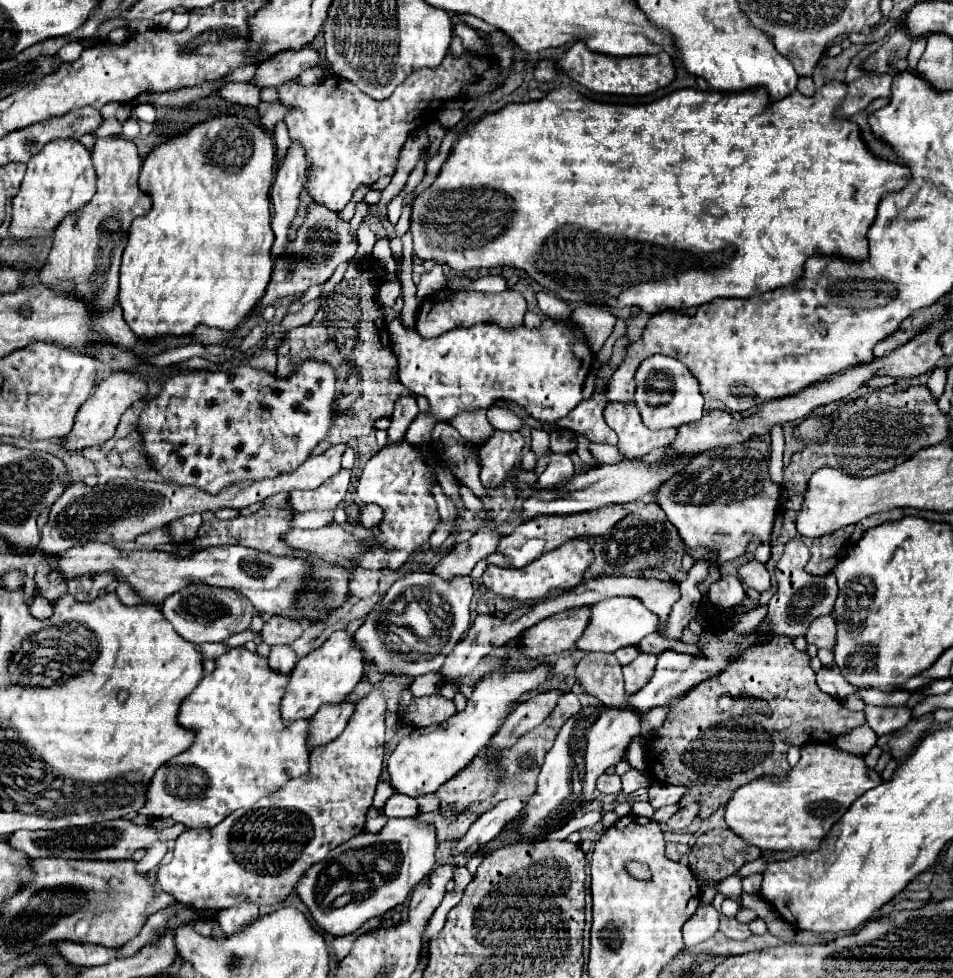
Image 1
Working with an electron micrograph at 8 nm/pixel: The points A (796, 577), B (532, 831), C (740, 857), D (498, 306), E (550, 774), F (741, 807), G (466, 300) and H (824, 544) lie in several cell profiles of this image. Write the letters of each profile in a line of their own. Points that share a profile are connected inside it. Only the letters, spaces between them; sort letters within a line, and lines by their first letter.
A
B E
C
D G
F
H

